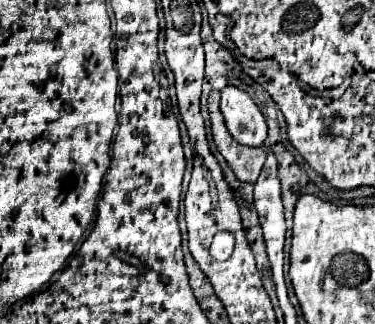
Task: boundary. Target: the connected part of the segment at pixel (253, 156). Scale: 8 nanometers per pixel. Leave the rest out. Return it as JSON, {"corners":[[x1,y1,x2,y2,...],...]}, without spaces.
{"corners":[[224,118,218,121,212,121,211,128,213,133,214,142,217,150,226,159,232,171,240,181,248,181,254,183,260,175,260,169,266,161,268,155,268,147,248,147,234,143,233,137,228,133,228,129,224,129]]}

